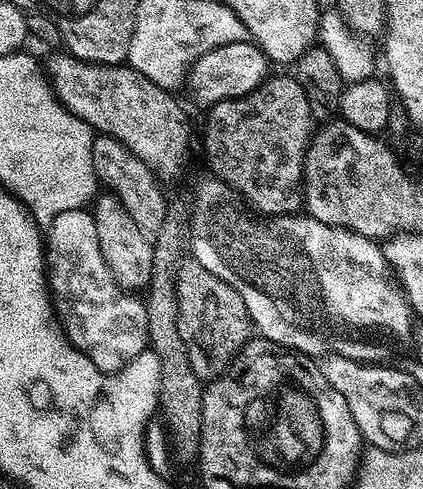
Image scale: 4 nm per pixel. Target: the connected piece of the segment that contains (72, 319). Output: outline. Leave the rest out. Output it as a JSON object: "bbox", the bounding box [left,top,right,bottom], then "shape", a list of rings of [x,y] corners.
{"bbox":[45,208,148,374],"shape":[[[84,208],[81,210],[61,212],[61,216],[57,216],[57,220],[53,220],[50,226],[46,227],[45,265],[47,267],[47,285],[51,292],[51,302],[55,305],[55,315],[58,316],[60,324],[63,325],[63,330],[67,333],[68,340],[74,344],[76,350],[80,350],[82,354],[89,356],[89,360],[93,360],[93,364],[97,364],[97,368],[101,372],[116,374],[118,370],[125,369],[140,352],[148,349],[147,318],[144,301],[134,293],[123,290],[110,274],[110,270],[106,266],[105,258],[101,254],[101,244],[98,243],[97,236],[97,224],[94,223],[94,216],[90,209]]]}

